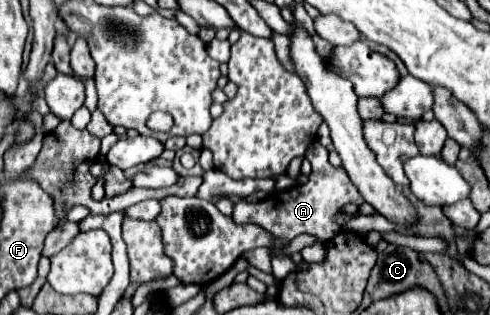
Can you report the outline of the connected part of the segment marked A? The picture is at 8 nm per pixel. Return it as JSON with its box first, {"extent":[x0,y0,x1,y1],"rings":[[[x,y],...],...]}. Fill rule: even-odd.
{"extent":[233,141,364,281],"rings":[[[315,141],[305,153],[305,157],[311,163],[311,175],[305,185],[296,185],[289,190],[267,195],[263,201],[257,201],[257,203],[247,203],[247,201],[235,203],[233,221],[237,225],[255,223],[277,239],[277,245],[271,247],[271,253],[269,253],[271,263],[273,263],[273,275],[277,281],[287,277],[291,271],[297,271],[291,257],[281,253],[283,247],[287,247],[297,235],[303,235],[303,233],[313,235],[317,241],[323,241],[323,243],[329,241],[335,235],[335,231],[341,231],[339,223],[335,221],[335,215],[341,211],[341,207],[350,202],[355,202],[358,206],[364,203],[357,187],[345,175],[345,169],[335,169],[329,163],[327,155],[329,155],[327,147],[323,147],[319,141]]]}

